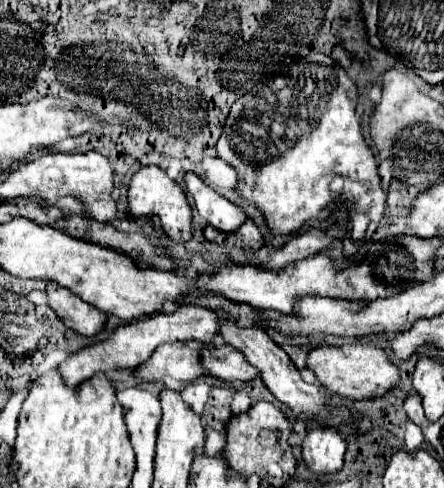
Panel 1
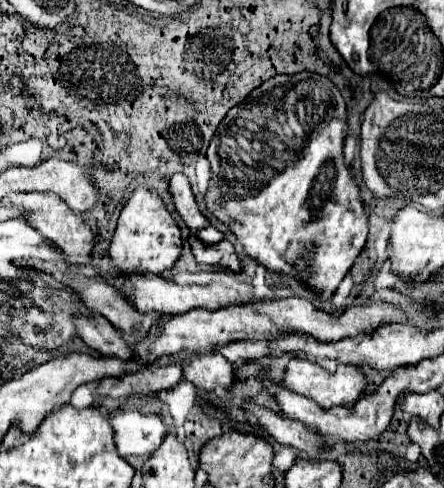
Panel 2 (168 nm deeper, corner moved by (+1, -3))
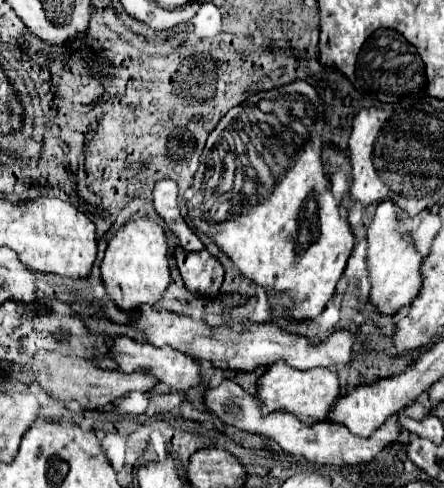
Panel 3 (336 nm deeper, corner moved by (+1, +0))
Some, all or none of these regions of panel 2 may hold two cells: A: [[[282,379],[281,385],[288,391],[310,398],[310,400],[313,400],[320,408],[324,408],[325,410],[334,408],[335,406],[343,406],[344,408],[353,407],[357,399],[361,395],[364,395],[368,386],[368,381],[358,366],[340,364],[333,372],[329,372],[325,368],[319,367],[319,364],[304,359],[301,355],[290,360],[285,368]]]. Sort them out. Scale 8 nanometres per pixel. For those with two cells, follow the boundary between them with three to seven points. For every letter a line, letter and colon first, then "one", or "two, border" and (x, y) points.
A: one

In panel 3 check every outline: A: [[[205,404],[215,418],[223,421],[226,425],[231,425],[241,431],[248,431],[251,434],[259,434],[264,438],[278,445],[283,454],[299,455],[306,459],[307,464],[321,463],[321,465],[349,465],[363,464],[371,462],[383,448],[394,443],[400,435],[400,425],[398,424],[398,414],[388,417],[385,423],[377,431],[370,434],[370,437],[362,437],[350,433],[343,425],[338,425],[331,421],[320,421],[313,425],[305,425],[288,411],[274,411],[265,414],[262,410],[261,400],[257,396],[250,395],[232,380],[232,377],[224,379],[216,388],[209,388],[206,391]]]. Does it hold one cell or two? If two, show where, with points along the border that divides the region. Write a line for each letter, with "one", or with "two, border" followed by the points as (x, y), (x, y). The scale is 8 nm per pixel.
A: one

